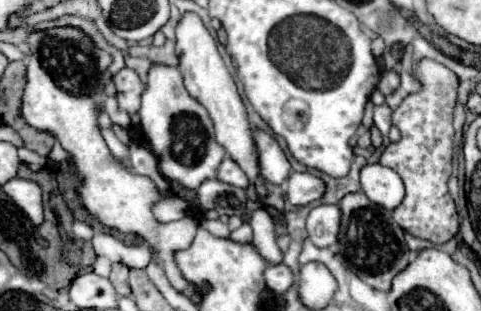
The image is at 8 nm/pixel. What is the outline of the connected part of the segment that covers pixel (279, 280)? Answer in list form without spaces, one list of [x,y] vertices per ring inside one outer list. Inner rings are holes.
[[[285,264],[269,266],[265,270],[265,282],[267,282],[267,288],[271,288],[275,294],[283,294],[293,284],[293,274]]]

